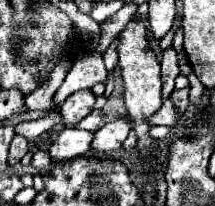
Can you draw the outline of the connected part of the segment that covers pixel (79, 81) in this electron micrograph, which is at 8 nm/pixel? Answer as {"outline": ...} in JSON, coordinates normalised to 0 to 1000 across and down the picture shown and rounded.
{"outline":[[[377,248],[340,296],[293,413],[256,451],[260,534],[274,539],[293,495],[330,451],[377,432],[423,432],[442,403],[498,403],[498,335],[479,335],[470,257],[451,248]]]}

